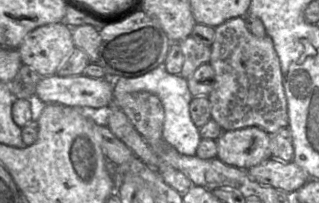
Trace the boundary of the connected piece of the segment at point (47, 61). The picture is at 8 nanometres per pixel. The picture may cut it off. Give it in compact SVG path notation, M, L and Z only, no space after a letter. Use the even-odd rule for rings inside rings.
M63 21L32 30L17 50L22 64L46 77L56 74L74 48L72 28Z

